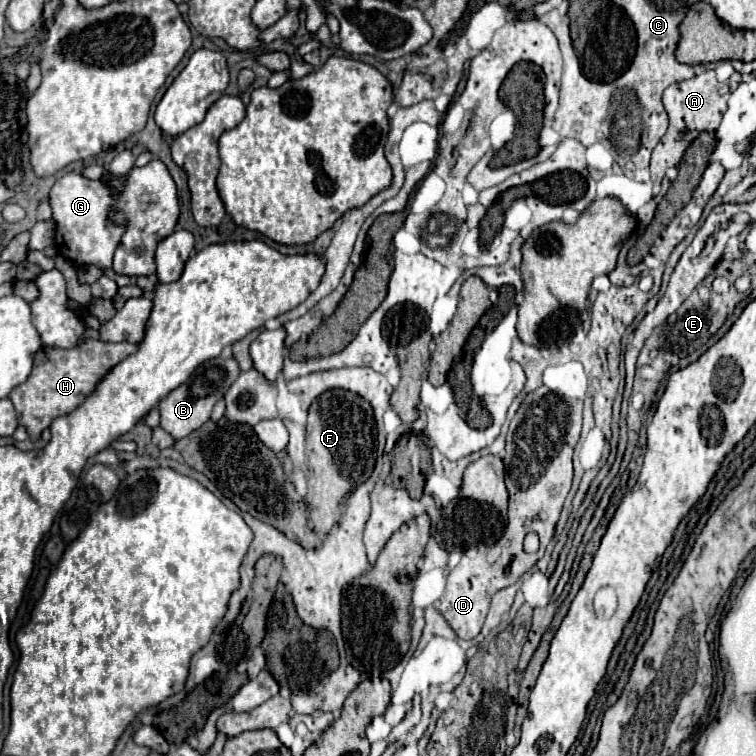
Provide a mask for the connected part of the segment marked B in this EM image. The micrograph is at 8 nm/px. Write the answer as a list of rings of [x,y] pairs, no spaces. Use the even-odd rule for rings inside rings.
[[[215,357],[207,363],[203,363],[201,367],[197,367],[183,385],[173,389],[159,403],[161,429],[165,429],[175,439],[183,439],[189,433],[193,433],[195,429],[199,429],[205,421],[209,421],[213,405],[217,403],[217,399],[221,399],[227,393],[229,385],[237,379],[237,375],[239,375],[239,363],[233,357]]]

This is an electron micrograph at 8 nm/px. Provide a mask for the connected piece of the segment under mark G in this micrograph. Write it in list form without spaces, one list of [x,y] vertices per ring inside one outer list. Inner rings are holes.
[[[67,173],[53,185],[49,203],[53,207],[53,221],[57,223],[59,253],[75,265],[111,267],[113,251],[121,239],[121,229],[109,221],[109,205],[113,205],[109,189],[105,189],[101,181],[89,181],[79,173]]]

